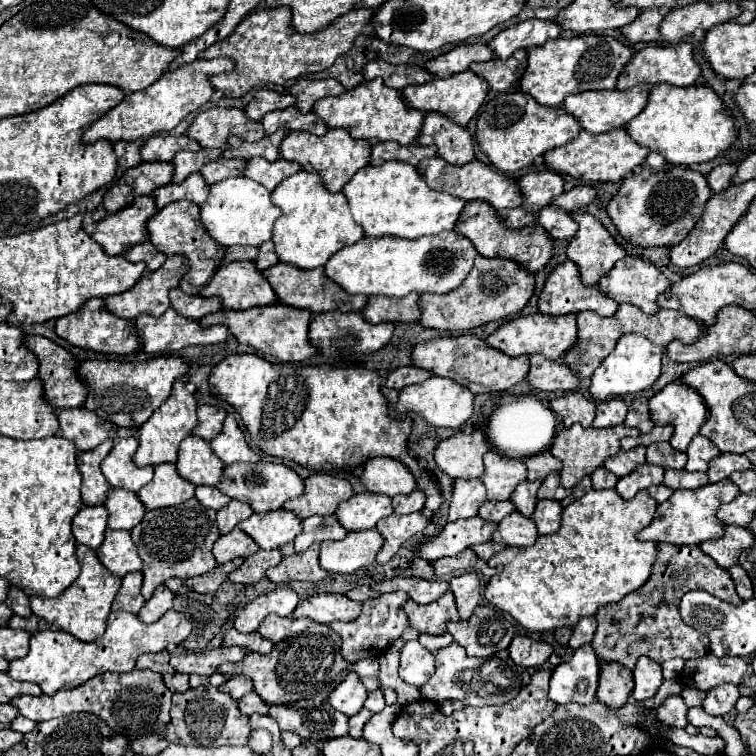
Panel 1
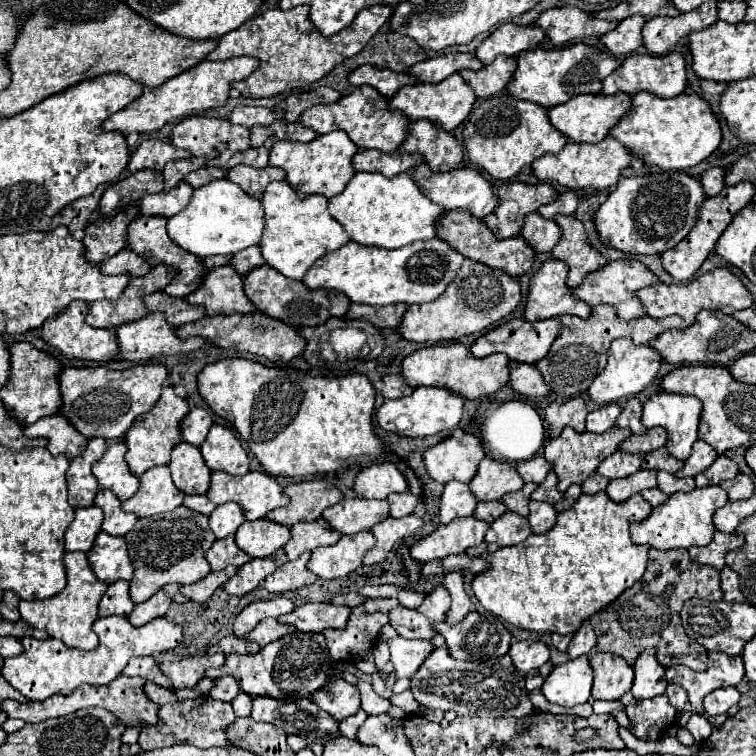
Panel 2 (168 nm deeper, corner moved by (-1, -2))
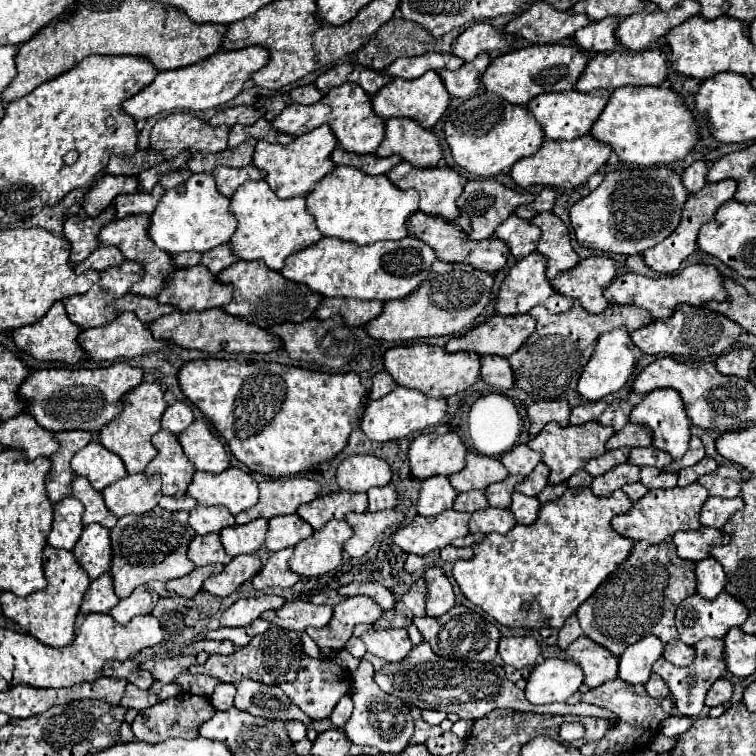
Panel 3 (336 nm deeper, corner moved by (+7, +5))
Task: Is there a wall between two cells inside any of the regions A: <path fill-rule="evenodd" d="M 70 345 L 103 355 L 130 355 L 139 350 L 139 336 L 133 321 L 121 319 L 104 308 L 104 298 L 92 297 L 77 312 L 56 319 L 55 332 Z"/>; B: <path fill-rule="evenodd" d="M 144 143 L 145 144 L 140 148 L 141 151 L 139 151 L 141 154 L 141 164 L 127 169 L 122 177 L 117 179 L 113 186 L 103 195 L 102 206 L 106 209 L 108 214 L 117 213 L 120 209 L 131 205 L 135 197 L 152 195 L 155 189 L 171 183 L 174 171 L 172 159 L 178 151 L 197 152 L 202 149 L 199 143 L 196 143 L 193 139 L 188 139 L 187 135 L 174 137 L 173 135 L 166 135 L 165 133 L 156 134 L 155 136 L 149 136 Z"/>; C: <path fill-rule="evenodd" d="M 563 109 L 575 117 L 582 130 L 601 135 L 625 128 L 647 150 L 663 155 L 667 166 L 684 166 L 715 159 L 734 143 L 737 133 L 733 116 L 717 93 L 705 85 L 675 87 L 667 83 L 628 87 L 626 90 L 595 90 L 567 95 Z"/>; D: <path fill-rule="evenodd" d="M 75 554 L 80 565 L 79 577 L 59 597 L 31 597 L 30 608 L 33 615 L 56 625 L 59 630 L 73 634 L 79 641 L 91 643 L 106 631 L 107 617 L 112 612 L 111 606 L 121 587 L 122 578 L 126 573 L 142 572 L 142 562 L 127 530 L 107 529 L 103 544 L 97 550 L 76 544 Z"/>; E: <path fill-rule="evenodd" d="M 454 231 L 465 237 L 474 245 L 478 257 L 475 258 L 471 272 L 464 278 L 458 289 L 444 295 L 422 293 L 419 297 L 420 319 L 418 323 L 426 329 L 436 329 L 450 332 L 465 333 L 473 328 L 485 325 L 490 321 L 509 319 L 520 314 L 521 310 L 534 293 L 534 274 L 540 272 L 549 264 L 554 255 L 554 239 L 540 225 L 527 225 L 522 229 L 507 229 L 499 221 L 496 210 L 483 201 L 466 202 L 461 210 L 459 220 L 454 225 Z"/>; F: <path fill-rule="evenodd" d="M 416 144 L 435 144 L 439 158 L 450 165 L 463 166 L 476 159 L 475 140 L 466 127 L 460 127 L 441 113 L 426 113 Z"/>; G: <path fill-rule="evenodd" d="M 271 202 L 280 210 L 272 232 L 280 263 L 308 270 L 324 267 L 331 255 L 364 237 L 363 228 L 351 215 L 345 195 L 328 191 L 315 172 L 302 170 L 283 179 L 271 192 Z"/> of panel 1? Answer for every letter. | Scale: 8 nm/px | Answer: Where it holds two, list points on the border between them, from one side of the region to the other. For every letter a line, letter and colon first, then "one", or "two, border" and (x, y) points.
A: one
B: two, border (142, 162), (157, 161), (171, 162)
C: two, border (650, 86), (645, 105), (624, 127)
D: two, border (95, 550), (94, 554), (100, 563), (121, 578)
E: two, border (478, 256), (513, 260), (533, 274)
F: one
G: one

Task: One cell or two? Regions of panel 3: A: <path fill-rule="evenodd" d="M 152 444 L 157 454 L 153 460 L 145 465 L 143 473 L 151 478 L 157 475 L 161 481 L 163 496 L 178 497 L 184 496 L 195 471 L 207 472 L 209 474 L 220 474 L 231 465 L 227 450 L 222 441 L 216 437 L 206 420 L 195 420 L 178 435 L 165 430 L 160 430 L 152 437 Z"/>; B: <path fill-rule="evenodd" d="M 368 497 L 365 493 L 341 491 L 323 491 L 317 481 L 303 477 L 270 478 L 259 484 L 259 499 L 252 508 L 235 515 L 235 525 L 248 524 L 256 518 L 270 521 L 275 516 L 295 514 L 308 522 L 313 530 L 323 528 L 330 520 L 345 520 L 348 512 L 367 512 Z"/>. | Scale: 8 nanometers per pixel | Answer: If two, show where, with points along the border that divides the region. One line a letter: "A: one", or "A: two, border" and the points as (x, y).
A: two, border (176, 435), (176, 441), (194, 471)
B: two, border (323, 491), (310, 501), (303, 503), (296, 512)

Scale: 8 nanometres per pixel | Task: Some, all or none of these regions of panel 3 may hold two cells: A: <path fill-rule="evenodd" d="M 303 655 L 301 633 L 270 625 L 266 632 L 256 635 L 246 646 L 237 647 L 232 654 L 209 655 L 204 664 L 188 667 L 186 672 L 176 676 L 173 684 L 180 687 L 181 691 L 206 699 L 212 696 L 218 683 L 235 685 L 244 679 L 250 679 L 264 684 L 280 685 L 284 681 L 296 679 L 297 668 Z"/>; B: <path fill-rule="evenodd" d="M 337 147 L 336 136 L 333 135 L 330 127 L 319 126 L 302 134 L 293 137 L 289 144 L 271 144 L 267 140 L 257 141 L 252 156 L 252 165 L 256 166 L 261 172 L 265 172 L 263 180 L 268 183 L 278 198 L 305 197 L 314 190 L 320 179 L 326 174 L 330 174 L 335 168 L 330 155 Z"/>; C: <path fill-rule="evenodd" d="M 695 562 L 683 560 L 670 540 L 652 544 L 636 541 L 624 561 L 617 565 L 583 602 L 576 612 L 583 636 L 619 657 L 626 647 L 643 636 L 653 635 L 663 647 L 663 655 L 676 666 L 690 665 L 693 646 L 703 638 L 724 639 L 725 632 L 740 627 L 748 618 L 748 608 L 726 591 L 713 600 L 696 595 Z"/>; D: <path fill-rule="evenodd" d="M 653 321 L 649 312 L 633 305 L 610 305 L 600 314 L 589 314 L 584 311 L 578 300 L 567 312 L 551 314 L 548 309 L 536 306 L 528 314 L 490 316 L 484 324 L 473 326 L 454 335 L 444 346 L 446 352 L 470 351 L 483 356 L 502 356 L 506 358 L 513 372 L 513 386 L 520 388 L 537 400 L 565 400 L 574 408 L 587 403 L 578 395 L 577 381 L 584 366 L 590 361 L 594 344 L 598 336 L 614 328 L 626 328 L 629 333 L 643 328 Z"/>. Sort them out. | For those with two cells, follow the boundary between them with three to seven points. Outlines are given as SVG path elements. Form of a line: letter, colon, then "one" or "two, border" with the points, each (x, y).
A: two, border (186, 671), (190, 674), (210, 675), (219, 682)
B: one
C: two, border (694, 593), (691, 593), (674, 613), (674, 624), (679, 638), (685, 644), (692, 647)
D: two, border (528, 313), (535, 322), (534, 329), (514, 351), (505, 357)

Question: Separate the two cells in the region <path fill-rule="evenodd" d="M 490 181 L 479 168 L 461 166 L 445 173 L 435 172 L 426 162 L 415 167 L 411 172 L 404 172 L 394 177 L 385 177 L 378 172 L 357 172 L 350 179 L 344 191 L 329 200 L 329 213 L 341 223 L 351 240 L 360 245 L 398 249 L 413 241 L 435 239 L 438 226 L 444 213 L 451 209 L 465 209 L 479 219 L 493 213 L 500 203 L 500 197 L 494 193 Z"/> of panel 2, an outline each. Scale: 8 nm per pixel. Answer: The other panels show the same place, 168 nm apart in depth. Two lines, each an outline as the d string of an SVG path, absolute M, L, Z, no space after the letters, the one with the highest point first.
M424 162L411 170L411 177L426 197L447 210L465 209L479 219L483 219L493 213L494 209L498 207L498 203L500 203L500 197L494 193L490 181L486 181L486 177L481 173L481 170L475 166L466 167L463 165L461 168L453 169L453 171L441 173L432 171Z
M357 172L344 191L329 200L329 213L360 245L398 249L413 241L435 239L447 209L431 201L412 179L411 172L385 177L378 172Z

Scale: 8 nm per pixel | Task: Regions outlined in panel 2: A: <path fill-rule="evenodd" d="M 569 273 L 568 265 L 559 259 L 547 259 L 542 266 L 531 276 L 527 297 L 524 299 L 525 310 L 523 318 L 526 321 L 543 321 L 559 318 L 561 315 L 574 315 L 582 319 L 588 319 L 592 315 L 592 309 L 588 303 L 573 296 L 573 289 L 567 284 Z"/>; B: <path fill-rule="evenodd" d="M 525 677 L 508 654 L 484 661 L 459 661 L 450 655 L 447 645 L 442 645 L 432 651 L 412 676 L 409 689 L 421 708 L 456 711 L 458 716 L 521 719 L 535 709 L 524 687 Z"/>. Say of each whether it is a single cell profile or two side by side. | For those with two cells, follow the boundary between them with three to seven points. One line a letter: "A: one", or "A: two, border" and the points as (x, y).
A: one
B: one

